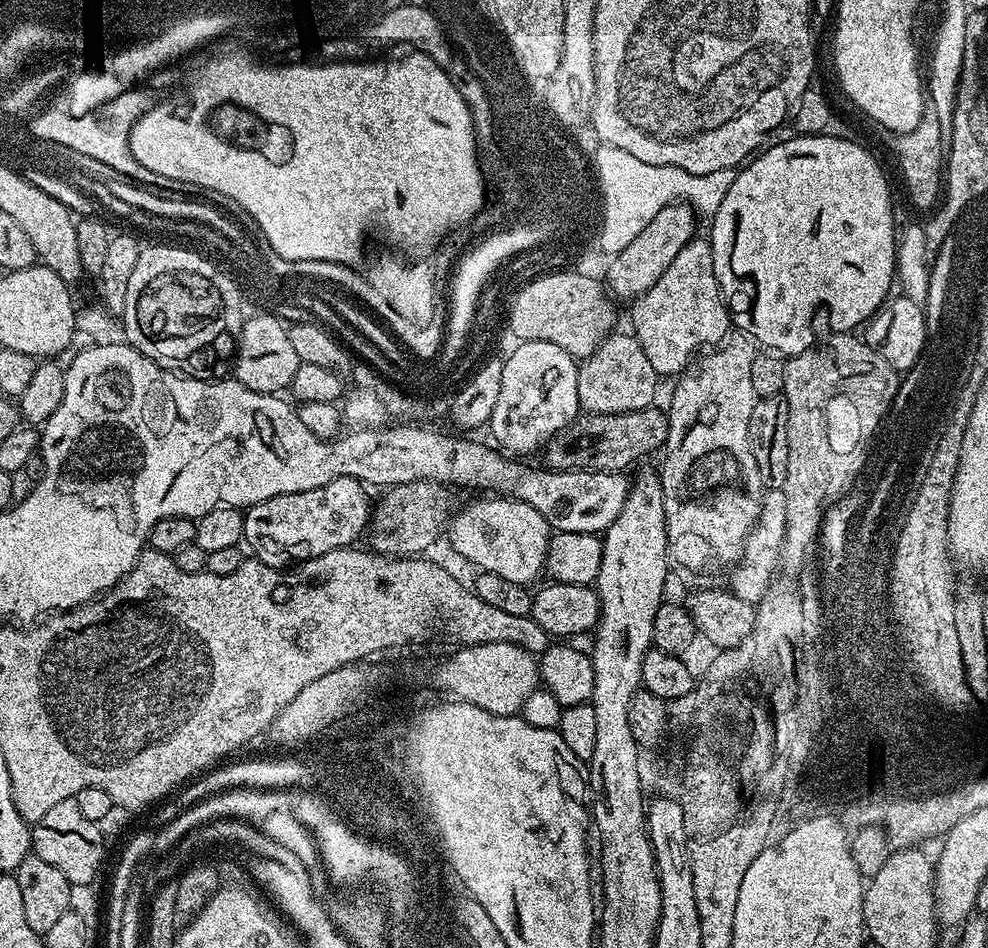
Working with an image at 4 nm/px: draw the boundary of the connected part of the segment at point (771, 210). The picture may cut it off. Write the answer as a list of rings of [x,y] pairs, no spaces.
[[[796,134],[793,137],[793,140],[784,140],[781,144],[774,145],[773,148],[765,147],[759,155],[749,159],[737,171],[730,190],[726,190],[726,198],[722,198],[722,206],[718,206],[718,210],[710,218],[710,224],[712,224],[710,243],[714,254],[714,274],[718,278],[720,295],[724,297],[724,302],[728,306],[731,323],[735,327],[737,324],[740,327],[737,329],[743,335],[752,337],[757,345],[784,358],[797,356],[812,347],[814,343],[812,319],[815,318],[819,308],[825,308],[828,311],[828,324],[832,327],[829,329],[833,333],[851,333],[856,330],[856,327],[859,329],[861,326],[867,325],[868,321],[880,311],[893,291],[891,288],[894,288],[896,279],[896,241],[898,239],[892,217],[894,198],[892,198],[891,190],[888,189],[888,176],[880,169],[879,162],[862,145],[855,144],[854,141],[848,140],[849,138],[844,136]]]

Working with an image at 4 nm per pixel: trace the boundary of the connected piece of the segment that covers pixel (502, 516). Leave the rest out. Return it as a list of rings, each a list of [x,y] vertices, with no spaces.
[[[480,498],[457,511],[447,523],[446,540],[474,569],[496,574],[508,582],[532,586],[548,563],[550,529],[546,518],[521,500],[511,498]]]

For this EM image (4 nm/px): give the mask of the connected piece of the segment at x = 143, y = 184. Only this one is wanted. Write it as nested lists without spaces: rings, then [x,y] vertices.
[[[131,86],[122,91],[118,97],[105,104],[98,105],[90,113],[86,113],[81,120],[73,119],[64,120],[64,136],[60,136],[61,149],[73,148],[76,152],[81,152],[82,157],[89,160],[95,160],[105,169],[117,172],[116,176],[131,182],[146,191],[154,194],[158,199],[166,198],[167,201],[194,202],[199,205],[213,207],[214,210],[224,215],[226,219],[241,228],[249,237],[254,240],[262,238],[262,230],[234,198],[222,194],[218,190],[210,190],[206,186],[198,186],[194,182],[182,182],[174,178],[166,178],[166,174],[154,174],[134,158],[130,150],[128,136],[132,132],[132,127],[144,117],[155,104],[158,103],[158,96],[155,96],[150,89],[145,86]]]

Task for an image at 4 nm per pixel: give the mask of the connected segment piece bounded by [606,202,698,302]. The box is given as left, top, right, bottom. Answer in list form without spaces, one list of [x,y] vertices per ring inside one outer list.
[[[683,202],[667,204],[662,210],[658,210],[658,214],[654,214],[654,218],[646,222],[642,234],[638,234],[638,238],[634,238],[630,246],[609,259],[612,260],[608,264],[608,280],[606,279],[609,293],[617,301],[632,302],[637,296],[650,290],[650,286],[654,286],[654,282],[658,282],[658,278],[666,274],[666,266],[670,266],[674,258],[678,258],[678,250],[682,250],[682,246],[686,246],[697,235],[696,220],[698,221],[698,213],[690,204]]]

